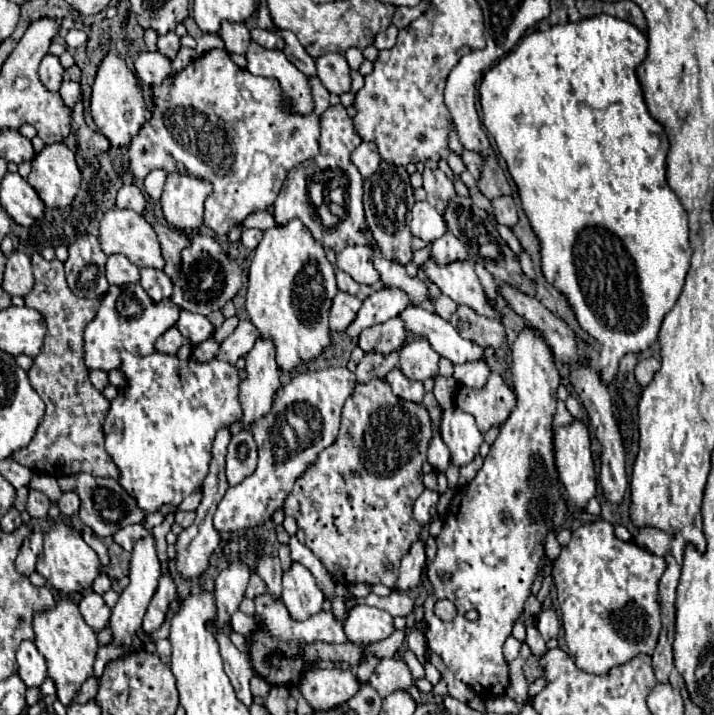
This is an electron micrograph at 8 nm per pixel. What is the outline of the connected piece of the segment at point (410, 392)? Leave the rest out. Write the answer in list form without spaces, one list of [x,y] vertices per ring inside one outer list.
[[[394,367],[394,371],[390,371],[386,375],[386,383],[390,383],[394,395],[398,395],[400,399],[422,403],[422,397],[424,397],[422,383],[420,381],[410,381],[408,377],[404,377],[404,373],[398,367]]]

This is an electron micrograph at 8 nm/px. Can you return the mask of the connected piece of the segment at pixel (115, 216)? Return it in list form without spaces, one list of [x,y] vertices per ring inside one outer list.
[[[120,207],[108,209],[104,213],[104,219],[100,221],[100,245],[106,255],[122,253],[138,267],[156,267],[156,269],[164,267],[164,259],[160,255],[160,245],[158,245],[156,233],[154,233],[152,225],[136,211],[120,209]]]

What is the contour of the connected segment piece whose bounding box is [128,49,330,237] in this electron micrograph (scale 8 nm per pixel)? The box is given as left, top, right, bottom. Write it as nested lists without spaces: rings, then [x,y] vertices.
[[[210,51],[194,61],[178,75],[170,75],[158,87],[158,109],[154,107],[150,121],[146,121],[140,133],[132,139],[128,149],[130,169],[136,179],[144,179],[152,169],[186,169],[194,177],[202,177],[212,183],[214,191],[206,199],[204,225],[210,227],[218,237],[226,237],[236,225],[240,225],[250,213],[268,209],[278,197],[282,183],[292,167],[312,159],[318,153],[320,117],[330,107],[330,93],[318,77],[310,77],[312,95],[316,107],[310,115],[290,115],[280,109],[280,85],[276,79],[256,77],[250,71],[238,67],[226,51]]]

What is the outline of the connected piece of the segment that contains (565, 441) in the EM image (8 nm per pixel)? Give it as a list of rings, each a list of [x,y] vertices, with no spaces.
[[[574,421],[570,427],[560,427],[554,431],[554,463],[556,463],[556,473],[558,481],[566,489],[568,501],[576,511],[584,511],[588,501],[596,495],[596,471],[592,465],[592,455],[590,455],[590,437],[588,429],[582,421]]]

